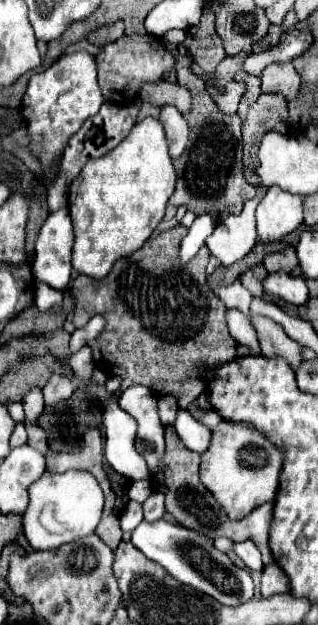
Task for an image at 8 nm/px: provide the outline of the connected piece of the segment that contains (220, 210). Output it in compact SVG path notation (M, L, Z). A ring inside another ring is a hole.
M165 43L163 45L175 55L177 83L191 91L191 109L183 115L189 123L189 143L181 157L173 161L177 169L177 187L171 195L171 205L187 205L195 215L209 213L215 221L223 221L231 213L239 213L243 203L255 197L257 189L249 185L243 177L243 141L241 141L241 119L237 115L225 115L219 111L215 101L205 89L205 81L191 73L189 65L193 63L191 53L179 49L179 45Z

